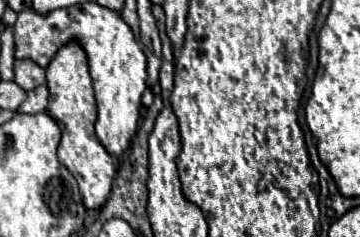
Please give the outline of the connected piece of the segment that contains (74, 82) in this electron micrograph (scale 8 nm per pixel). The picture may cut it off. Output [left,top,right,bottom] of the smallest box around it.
[17,41,115,209]

